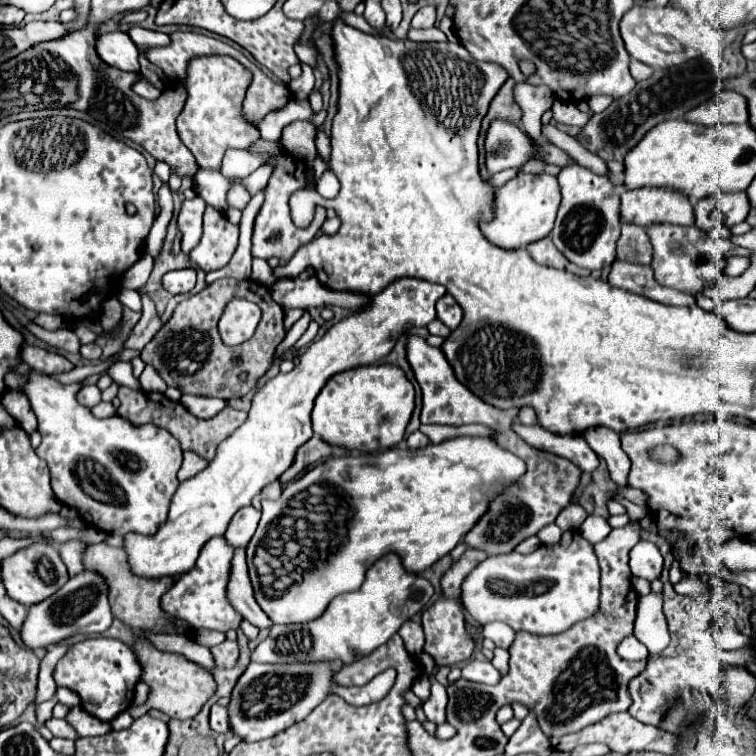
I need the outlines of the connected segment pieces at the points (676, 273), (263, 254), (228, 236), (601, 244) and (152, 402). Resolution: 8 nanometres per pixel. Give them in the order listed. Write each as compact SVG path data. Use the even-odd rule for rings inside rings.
M651 225L647 227L647 235L653 243L653 271L655 279L669 289L677 289L687 295L701 295L711 289L725 273L725 255L715 239L707 233L701 233L695 227L677 227L677 225Z
M257 139L253 145L249 145L249 151L251 153L267 153L271 155L265 163L267 165L273 165L273 173L271 173L271 179L265 187L265 201L255 217L255 227L253 227L253 257L261 257L261 259L269 259L269 257L277 257L281 261L289 261L295 251L303 245L307 245L309 241L313 241L313 237L319 233L321 225L323 225L327 212L324 207L315 207L315 217L311 221L309 227L297 227L291 219L291 211L289 211L289 197L301 189L305 183L307 183L307 177L305 177L305 161L303 159L297 159L293 157L291 153L287 153L287 149L283 147L283 143L278 141L265 141L265 139Z
M207 205L203 215L203 237L199 245L189 253L189 257L205 273L221 269L233 257L237 249L237 237L239 227L229 223L227 217L213 205Z
M573 163L565 169L559 171L557 175L559 185L561 185L561 207L555 219L555 229L551 233L551 241L553 245L575 265L585 267L585 269L603 269L609 267L615 261L615 243L619 239L619 229L621 229L621 221L619 221L619 191L613 185L613 181L607 175L597 175L591 173L589 169L581 167L579 163Z
M121 387L119 389L119 409L117 413L125 419L129 419L133 425L141 425L141 423L155 423L157 427L165 427L181 445L183 451L193 451L199 457L211 461L215 455L217 445L229 437L247 417L245 411L237 411L237 409L223 409L219 415L215 415L213 419L197 419L193 417L181 403L175 403L171 399L167 399L163 393L147 393L147 391L133 391L129 387Z

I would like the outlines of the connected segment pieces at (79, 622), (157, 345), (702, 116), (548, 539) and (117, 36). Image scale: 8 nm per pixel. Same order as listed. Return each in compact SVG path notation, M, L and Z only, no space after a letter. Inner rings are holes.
M83 571L77 577L71 577L57 593L53 593L51 597L47 597L41 603L35 603L29 607L27 619L21 627L21 639L29 649L49 647L75 633L85 633L85 635L103 633L105 629L111 627L113 619L115 617L113 617L109 601L107 601L105 581L101 581L101 577L97 577L97 573Z
M219 279L205 287L201 293L181 301L171 319L155 333L155 337L141 351L141 359L147 365L153 365L157 373L169 387L177 387L181 393L203 395L203 397L243 397L251 389L255 389L257 381L269 371L275 361L275 349L283 341L283 309L271 299L269 287L259 285L255 281L237 281L237 279ZM231 299L247 299L259 305L261 321L253 333L253 337L241 345L229 347L221 341L217 323L225 311L225 305ZM203 365L203 367L201 367ZM197 371L197 373L195 373ZM247 371L249 379L241 381L239 373ZM179 373L193 375L179 375Z
M719 91L711 103L699 105L697 109L685 113L685 121L703 127L717 127L723 123L747 123L747 99L735 91Z
M553 523L553 525L543 527L543 529L537 533L537 537L541 537L543 543L557 543L557 541L561 539L561 533L563 533L563 531Z
M121 29L99 35L97 37L97 53L107 65L113 65L123 71L139 71L135 45L129 39L129 35Z

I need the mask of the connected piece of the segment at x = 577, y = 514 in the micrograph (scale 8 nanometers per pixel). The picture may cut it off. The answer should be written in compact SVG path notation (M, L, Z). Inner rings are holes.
M571 503L569 507L565 508L565 511L559 513L559 517L557 517L555 523L557 523L563 531L569 531L569 529L579 529L579 525L585 521L585 517L587 517L587 511L585 511L581 505Z

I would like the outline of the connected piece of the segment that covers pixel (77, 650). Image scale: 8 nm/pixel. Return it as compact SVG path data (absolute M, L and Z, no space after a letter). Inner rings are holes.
M89 637L75 643L67 655L55 667L55 681L59 687L73 689L81 697L81 705L87 713L101 721L111 721L125 711L133 699L133 689L141 681L143 667L135 651L119 639Z

